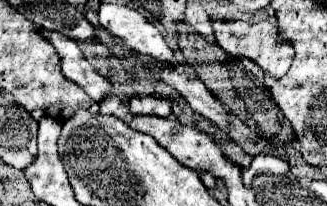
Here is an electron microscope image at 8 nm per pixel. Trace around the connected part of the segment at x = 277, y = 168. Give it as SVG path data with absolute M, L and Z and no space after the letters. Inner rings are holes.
M255 155L251 161L251 167L243 171L243 185L247 189L253 187L253 181L257 175L267 173L267 175L287 175L291 171L291 165L277 157L277 155Z

